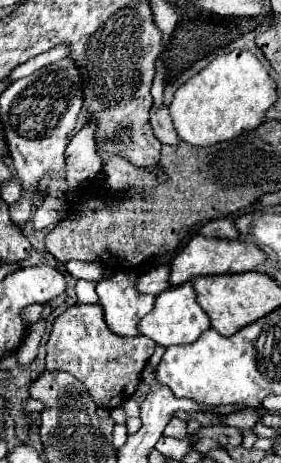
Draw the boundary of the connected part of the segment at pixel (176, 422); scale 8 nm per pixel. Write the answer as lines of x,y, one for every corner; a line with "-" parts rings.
172,418
168,424
166,424
166,430
164,430
164,436
170,436
170,438
184,438
184,440
190,440
188,434
186,434
186,422
180,420
180,418

